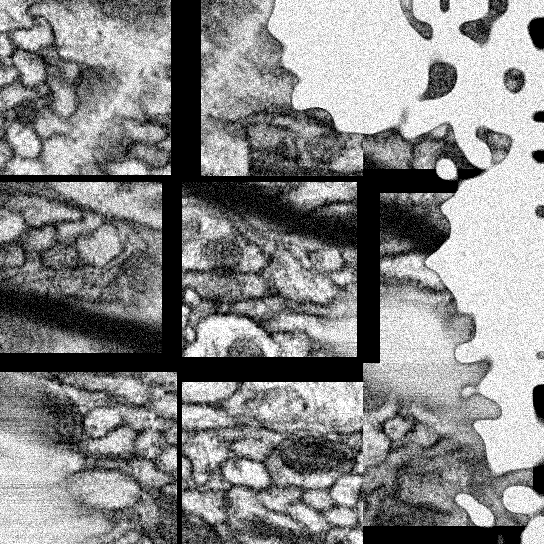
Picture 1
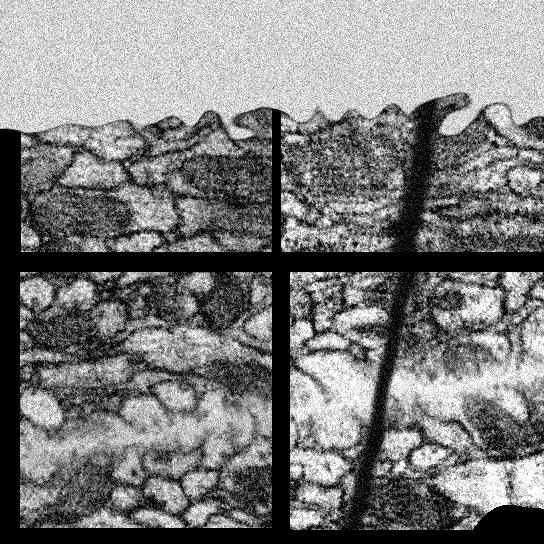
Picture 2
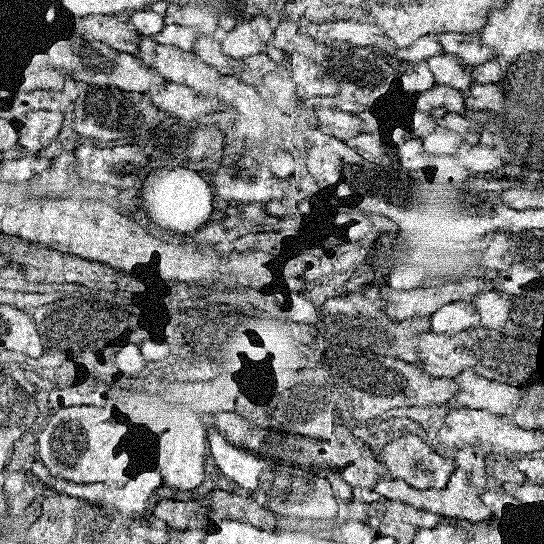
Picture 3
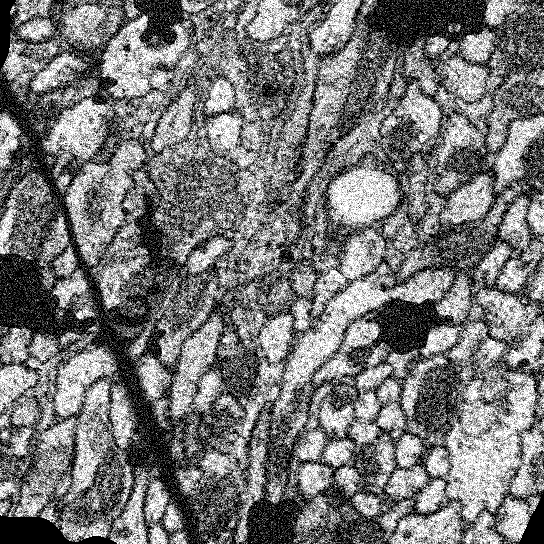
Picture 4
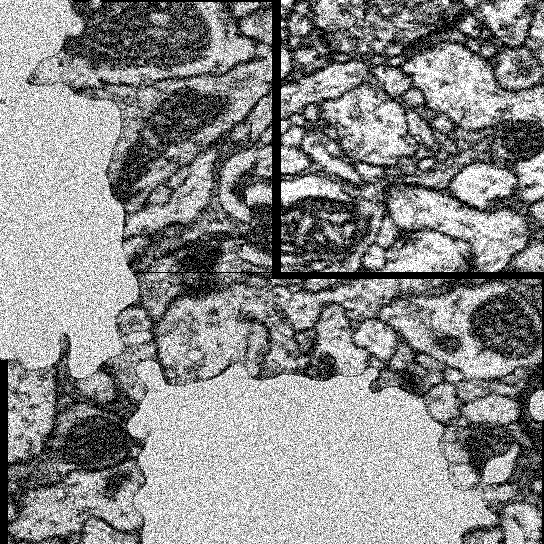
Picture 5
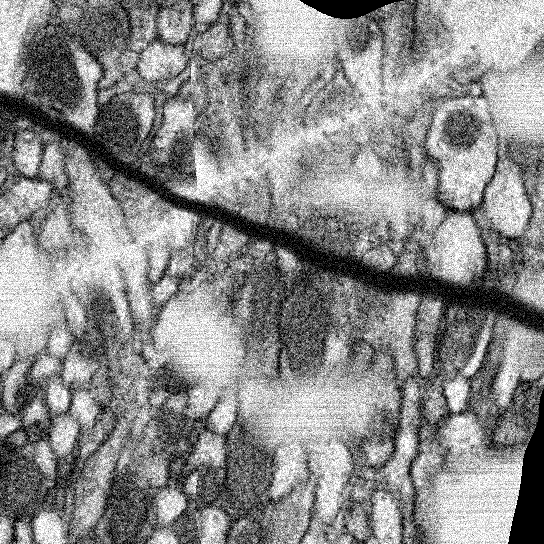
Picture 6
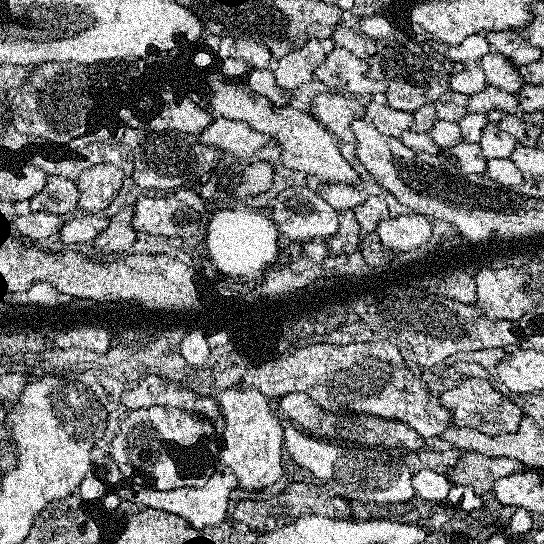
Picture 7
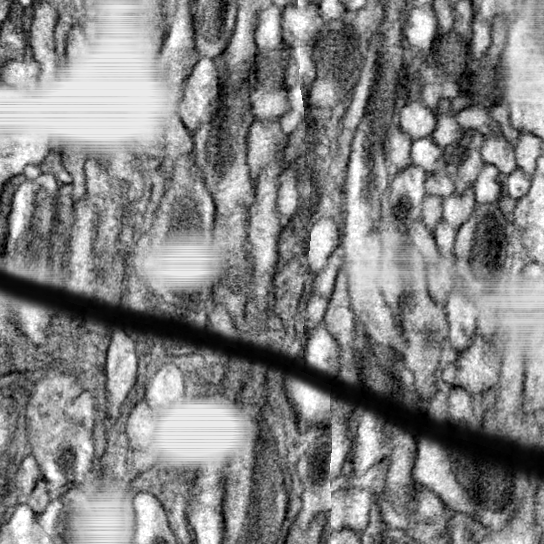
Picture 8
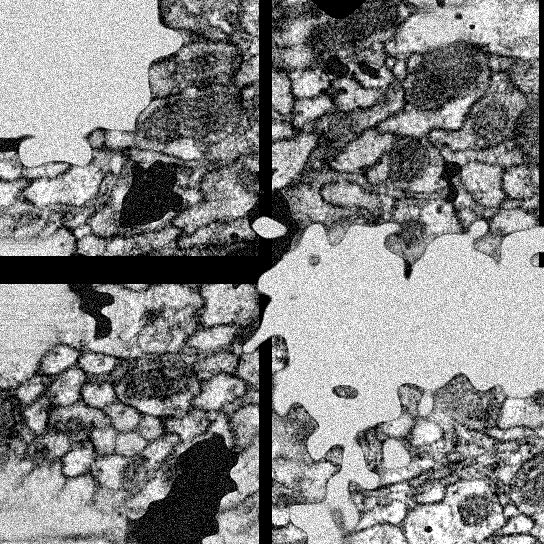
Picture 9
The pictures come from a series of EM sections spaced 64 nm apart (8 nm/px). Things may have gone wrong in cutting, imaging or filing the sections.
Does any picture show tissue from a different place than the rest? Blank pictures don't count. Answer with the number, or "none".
5

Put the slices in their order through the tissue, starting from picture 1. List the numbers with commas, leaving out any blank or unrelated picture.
1, 8, 4, 9, 6, 2, 7, 3

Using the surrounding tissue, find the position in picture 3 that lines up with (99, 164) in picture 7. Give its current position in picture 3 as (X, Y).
(38, 110)

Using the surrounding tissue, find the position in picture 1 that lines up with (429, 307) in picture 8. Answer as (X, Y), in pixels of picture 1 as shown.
(257, 506)

